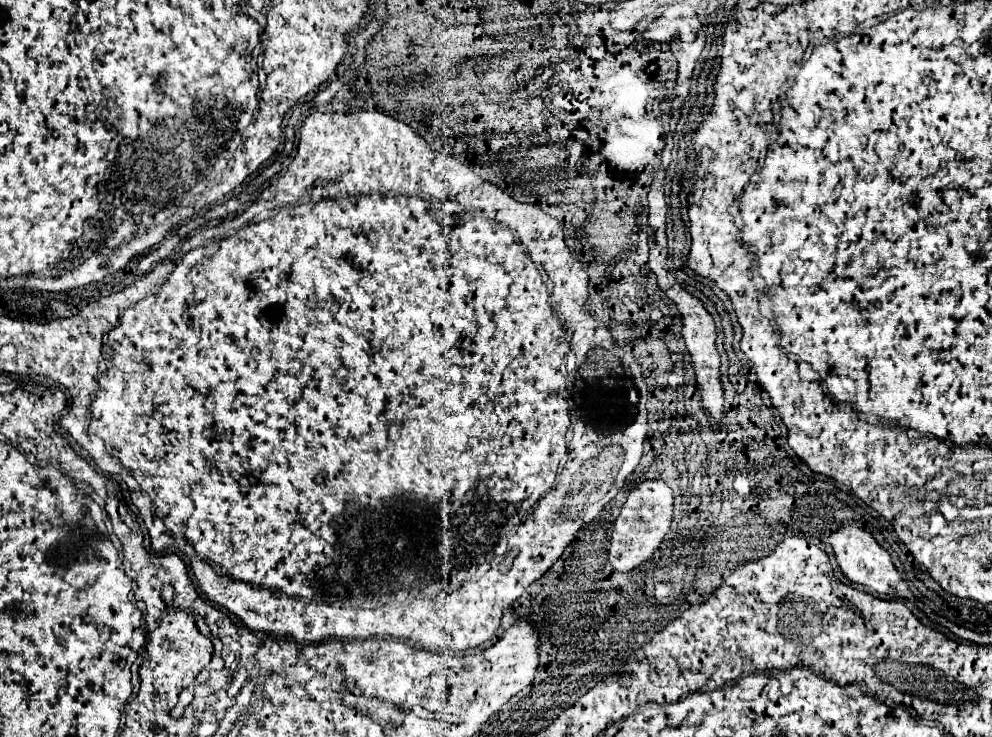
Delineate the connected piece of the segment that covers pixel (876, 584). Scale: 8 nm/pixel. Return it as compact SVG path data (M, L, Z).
M842 527L838 531L834 531L830 535L830 545L836 553L836 561L842 569L842 573L852 581L852 583L860 583L866 585L868 589L872 589L875 593L882 598L882 596L889 596L890 599L910 599L916 601L912 591L908 589L906 581L900 577L900 573L896 571L888 551L874 539L874 535L868 529L860 529L860 527Z

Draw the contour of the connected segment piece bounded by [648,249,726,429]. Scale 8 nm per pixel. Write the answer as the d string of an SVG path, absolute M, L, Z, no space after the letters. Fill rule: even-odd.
M652 249L650 253L650 261L648 261L652 273L658 277L658 285L660 289L678 305L678 311L682 313L684 317L684 329L682 329L682 335L684 335L684 341L686 341L686 349L690 351L692 355L692 365L694 365L694 371L696 371L696 383L698 383L698 389L702 391L702 403L704 403L704 409L710 413L710 417L718 423L718 427L722 429L722 419L726 417L726 411L724 411L724 391L722 391L722 381L720 381L720 355L716 351L716 325L714 325L714 319L712 315L704 309L704 303L694 297L692 293L688 293L674 277L674 273L668 269L666 265L666 251L662 249Z

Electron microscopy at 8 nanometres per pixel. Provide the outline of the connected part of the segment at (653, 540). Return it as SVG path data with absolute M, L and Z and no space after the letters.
M642 481L626 499L612 531L612 541L608 549L608 561L614 569L628 573L636 567L640 567L646 559L650 559L654 553L658 553L666 533L670 531L674 515L674 495L672 489L662 481Z

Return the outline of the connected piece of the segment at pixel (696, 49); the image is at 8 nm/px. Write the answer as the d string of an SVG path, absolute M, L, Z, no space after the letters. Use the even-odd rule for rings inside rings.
M680 39L670 41L670 49L678 59L678 83L692 83L692 71L700 59L704 43L704 39L694 39L692 43L684 43Z

